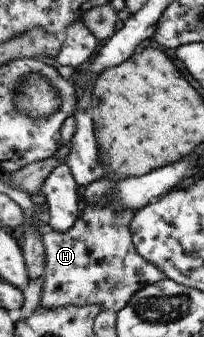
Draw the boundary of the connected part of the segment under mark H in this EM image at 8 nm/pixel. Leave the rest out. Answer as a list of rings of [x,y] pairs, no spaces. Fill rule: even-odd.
[[[107,176],[92,182],[83,190],[84,208],[82,216],[77,219],[69,231],[56,232],[50,223],[40,222],[38,232],[42,236],[42,244],[45,250],[44,284],[42,288],[42,300],[40,308],[52,310],[52,308],[66,308],[69,306],[92,306],[98,304],[102,311],[115,312],[122,310],[129,300],[141,291],[156,282],[163,283],[166,279],[165,272],[155,264],[150,264],[145,257],[134,248],[132,233],[129,231],[130,222],[138,210],[125,208],[122,200],[108,204],[110,192],[116,188],[116,179]]]

